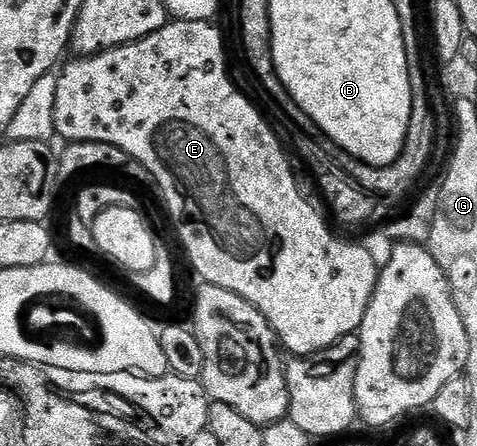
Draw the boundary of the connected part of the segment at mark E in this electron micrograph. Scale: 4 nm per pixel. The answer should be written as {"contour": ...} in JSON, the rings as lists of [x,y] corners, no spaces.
{"contour":[[[172,19],[161,30],[149,34],[140,40],[122,44],[119,48],[110,48],[95,56],[71,58],[62,65],[57,75],[57,103],[53,106],[53,122],[55,136],[63,142],[109,142],[109,146],[117,146],[117,150],[125,150],[125,154],[135,163],[140,164],[149,175],[155,179],[163,200],[167,203],[167,212],[175,223],[175,232],[200,276],[200,281],[216,284],[225,290],[235,292],[245,302],[252,304],[275,331],[278,343],[284,349],[288,348],[291,356],[312,356],[315,352],[325,350],[336,344],[341,338],[356,335],[365,318],[365,310],[375,293],[381,269],[373,262],[363,242],[354,244],[351,240],[342,240],[331,233],[327,225],[328,217],[318,212],[309,201],[303,200],[299,193],[299,184],[295,181],[295,172],[279,145],[273,129],[267,125],[267,120],[251,105],[247,96],[242,96],[235,89],[231,76],[227,73],[227,56],[223,53],[223,36],[215,29],[214,23],[205,20]]]}

